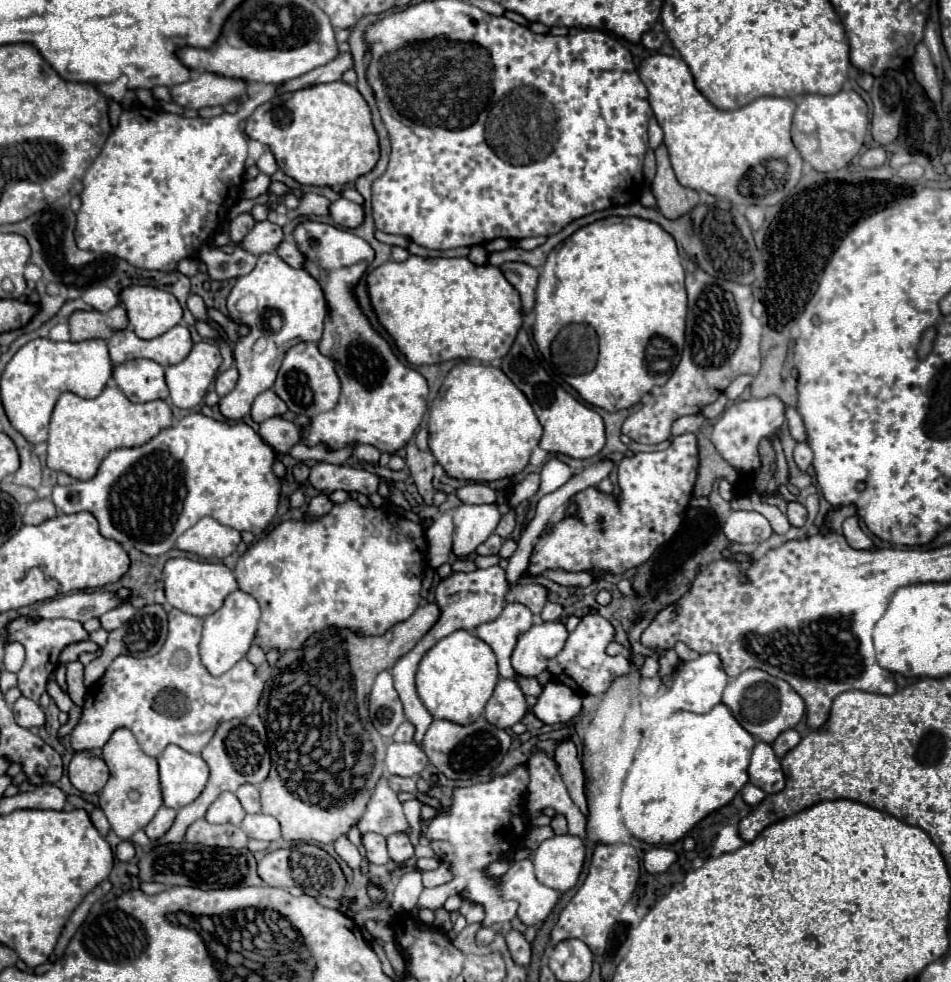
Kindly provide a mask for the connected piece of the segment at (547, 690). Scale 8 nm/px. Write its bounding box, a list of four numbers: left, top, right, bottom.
[532,681,582,723]

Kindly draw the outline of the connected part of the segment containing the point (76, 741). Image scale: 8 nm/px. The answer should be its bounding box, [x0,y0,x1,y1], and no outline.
[70,609,264,759]

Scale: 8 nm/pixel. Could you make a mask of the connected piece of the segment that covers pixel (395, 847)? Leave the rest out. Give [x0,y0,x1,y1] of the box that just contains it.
[388,833,414,863]

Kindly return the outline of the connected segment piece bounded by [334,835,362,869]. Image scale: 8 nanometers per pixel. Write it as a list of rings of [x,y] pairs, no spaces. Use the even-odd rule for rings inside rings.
[[[342,835],[342,837],[338,837],[338,839],[334,841],[334,849],[336,849],[336,853],[338,853],[338,855],[340,855],[352,869],[360,867],[360,863],[362,863],[362,855],[360,855],[358,847],[352,845],[350,839],[348,839],[346,835]]]

